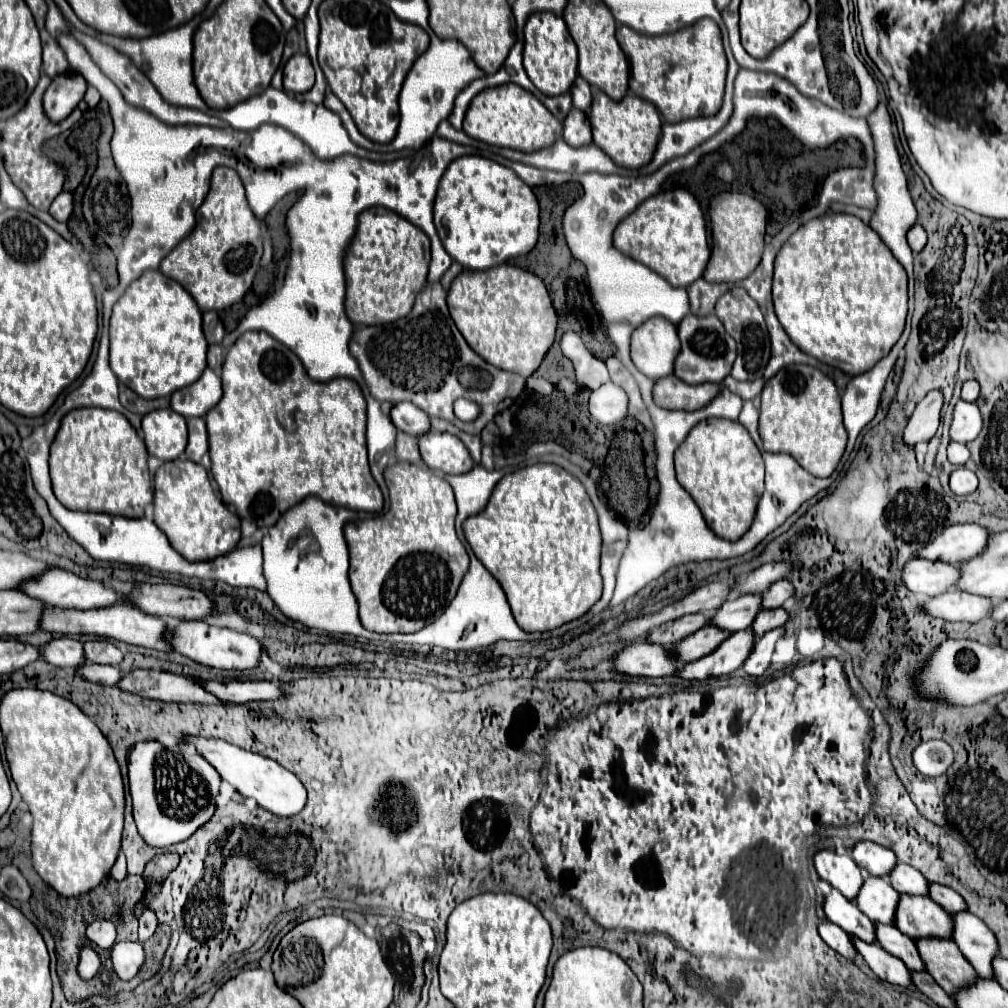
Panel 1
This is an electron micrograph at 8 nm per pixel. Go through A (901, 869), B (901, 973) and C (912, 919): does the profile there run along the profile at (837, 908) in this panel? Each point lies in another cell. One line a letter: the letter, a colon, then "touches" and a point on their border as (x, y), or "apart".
A: apart
B: touches (861, 939)
C: apart

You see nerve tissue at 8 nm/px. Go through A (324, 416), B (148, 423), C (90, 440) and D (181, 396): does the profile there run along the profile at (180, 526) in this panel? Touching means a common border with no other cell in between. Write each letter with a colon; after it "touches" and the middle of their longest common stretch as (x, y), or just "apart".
A: touches (222, 499)
B: touches (172, 459)
C: touches (152, 488)
D: apart

